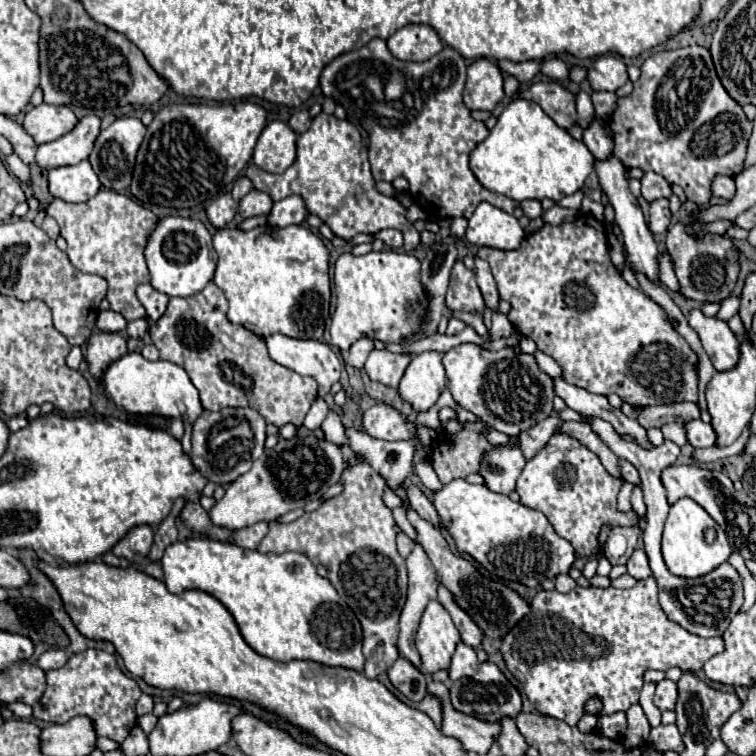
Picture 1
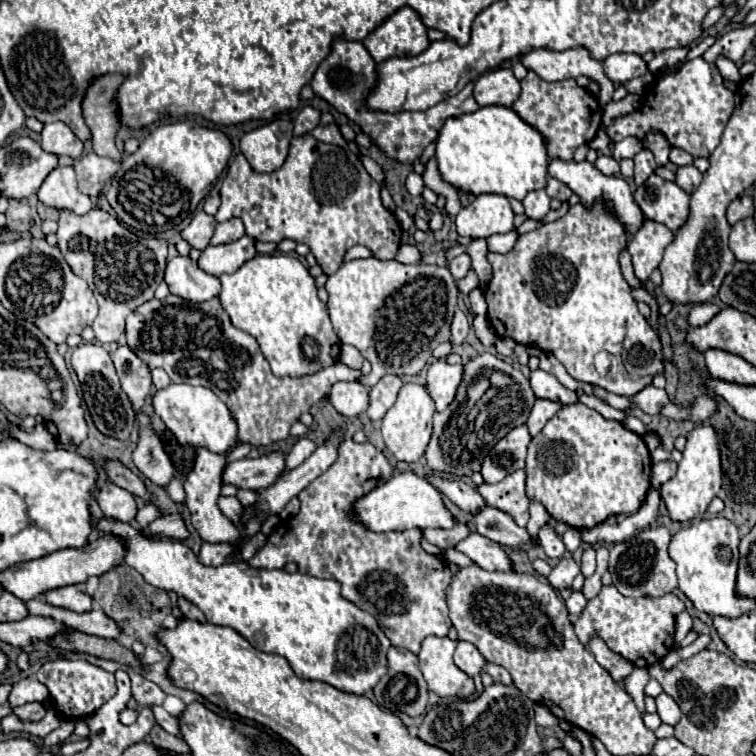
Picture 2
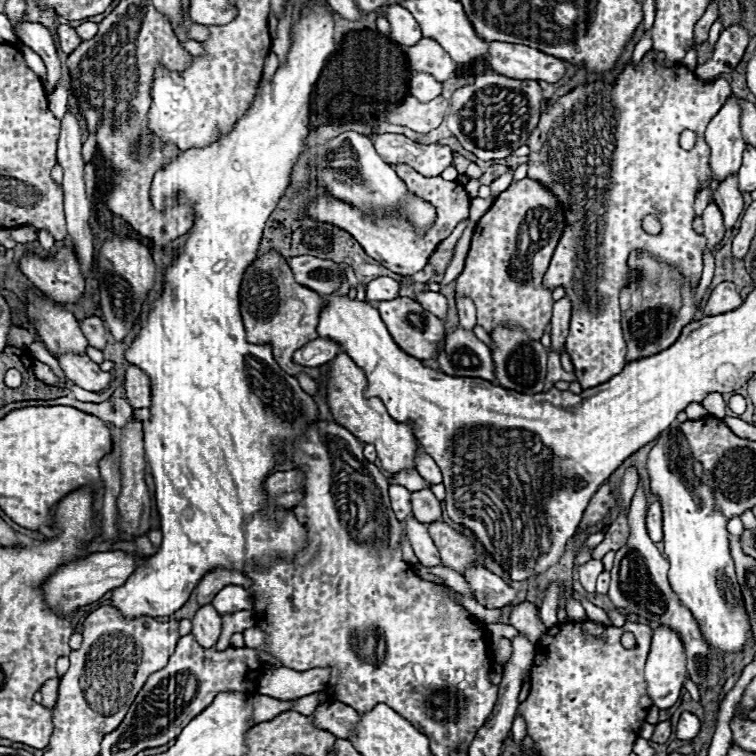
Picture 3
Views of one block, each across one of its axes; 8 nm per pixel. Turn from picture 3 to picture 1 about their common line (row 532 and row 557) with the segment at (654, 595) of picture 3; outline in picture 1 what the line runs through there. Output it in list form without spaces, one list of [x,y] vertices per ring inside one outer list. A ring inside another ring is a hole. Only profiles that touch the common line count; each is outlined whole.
[[[636,548],[634,550],[634,554],[630,556],[630,560],[628,560],[626,566],[628,566],[628,574],[634,576],[636,580],[648,578],[652,574],[652,570],[648,566],[648,556],[646,556],[646,552],[642,548]]]

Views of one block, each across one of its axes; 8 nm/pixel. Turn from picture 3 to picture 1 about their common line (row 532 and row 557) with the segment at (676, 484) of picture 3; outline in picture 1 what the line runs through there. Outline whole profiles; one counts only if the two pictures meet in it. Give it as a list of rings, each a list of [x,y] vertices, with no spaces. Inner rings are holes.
[[[682,498],[674,506],[670,506],[670,514],[662,536],[662,554],[668,570],[674,576],[700,578],[718,568],[722,562],[726,562],[732,554],[732,548],[728,544],[726,532],[710,518],[708,512],[694,500]]]

